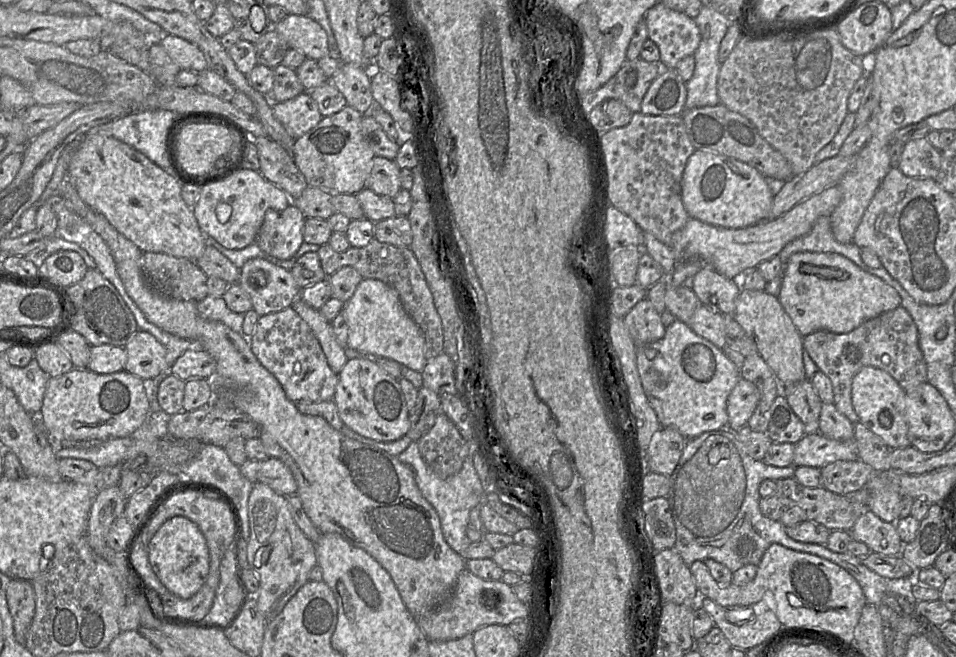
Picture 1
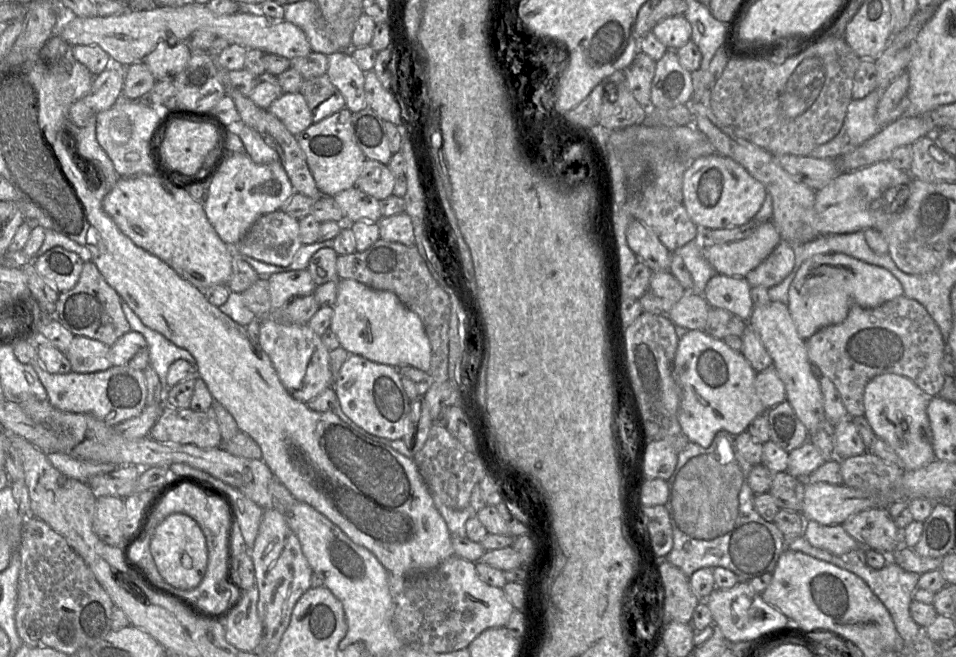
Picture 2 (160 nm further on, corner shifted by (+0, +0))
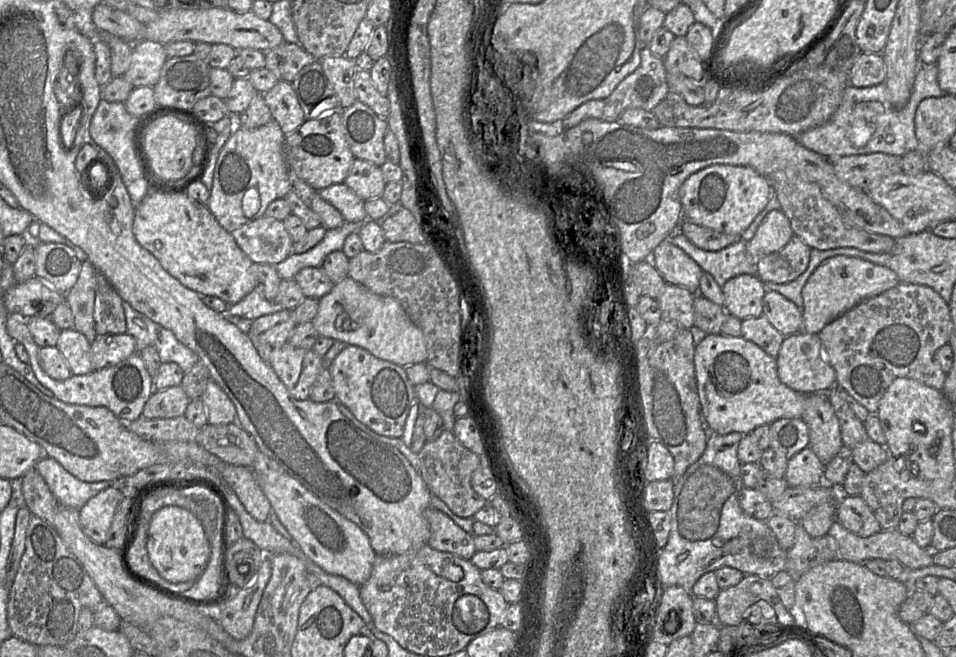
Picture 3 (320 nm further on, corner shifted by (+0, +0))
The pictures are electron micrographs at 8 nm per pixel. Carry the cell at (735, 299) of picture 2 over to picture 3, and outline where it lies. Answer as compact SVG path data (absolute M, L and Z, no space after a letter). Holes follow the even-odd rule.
M741 274L729 279L723 286L723 307L740 320L758 318L763 314L763 297L767 291L758 276Z

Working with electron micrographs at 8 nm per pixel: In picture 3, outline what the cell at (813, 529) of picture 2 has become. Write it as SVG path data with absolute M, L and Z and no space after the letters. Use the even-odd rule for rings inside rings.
M835 521L828 531L838 545L838 560L846 560L853 563L864 564L870 559L898 560L907 570L918 569L933 564L933 551L924 549L917 545L912 536L902 534L897 529L881 530L869 536L858 536L842 526L839 521Z

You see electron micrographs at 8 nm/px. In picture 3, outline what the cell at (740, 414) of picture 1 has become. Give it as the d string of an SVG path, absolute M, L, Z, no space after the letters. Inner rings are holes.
M804 331L786 336L776 357L779 379L789 388L803 393L827 393L836 386L836 373L824 353L818 334Z

